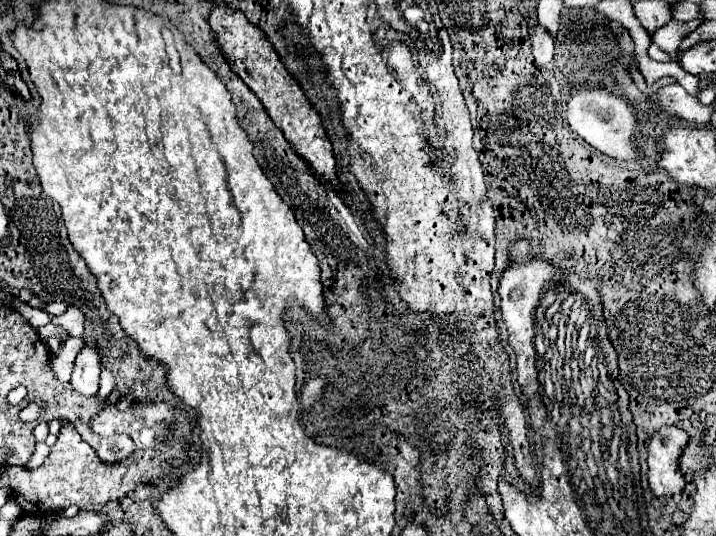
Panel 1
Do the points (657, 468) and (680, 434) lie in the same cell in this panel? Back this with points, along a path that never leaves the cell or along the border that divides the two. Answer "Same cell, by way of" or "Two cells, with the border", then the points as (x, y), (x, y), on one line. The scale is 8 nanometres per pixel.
Same cell, by way of (671, 452)

